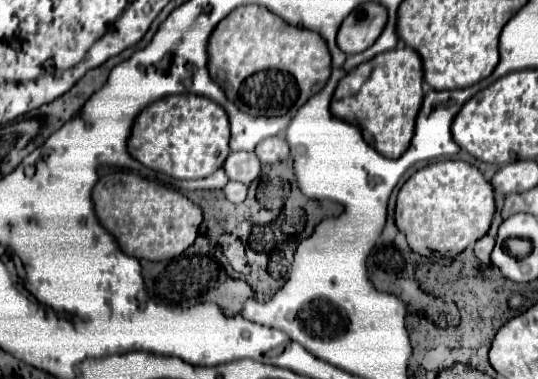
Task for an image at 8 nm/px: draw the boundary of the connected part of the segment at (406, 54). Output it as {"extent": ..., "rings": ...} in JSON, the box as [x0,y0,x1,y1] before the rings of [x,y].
{"extent":[330,47,424,159],"rings":[[[410,47],[390,49],[352,69],[338,83],[330,109],[338,119],[356,125],[362,131],[366,143],[372,145],[380,155],[398,159],[406,153],[414,137],[416,115],[424,101],[422,81],[422,57]]]}

